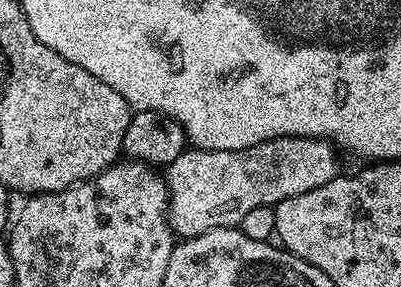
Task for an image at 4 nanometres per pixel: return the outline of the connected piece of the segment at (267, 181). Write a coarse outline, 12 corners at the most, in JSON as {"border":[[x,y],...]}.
{"border":[[298,135],[187,149],[163,175],[181,237],[339,174],[338,148]]}

